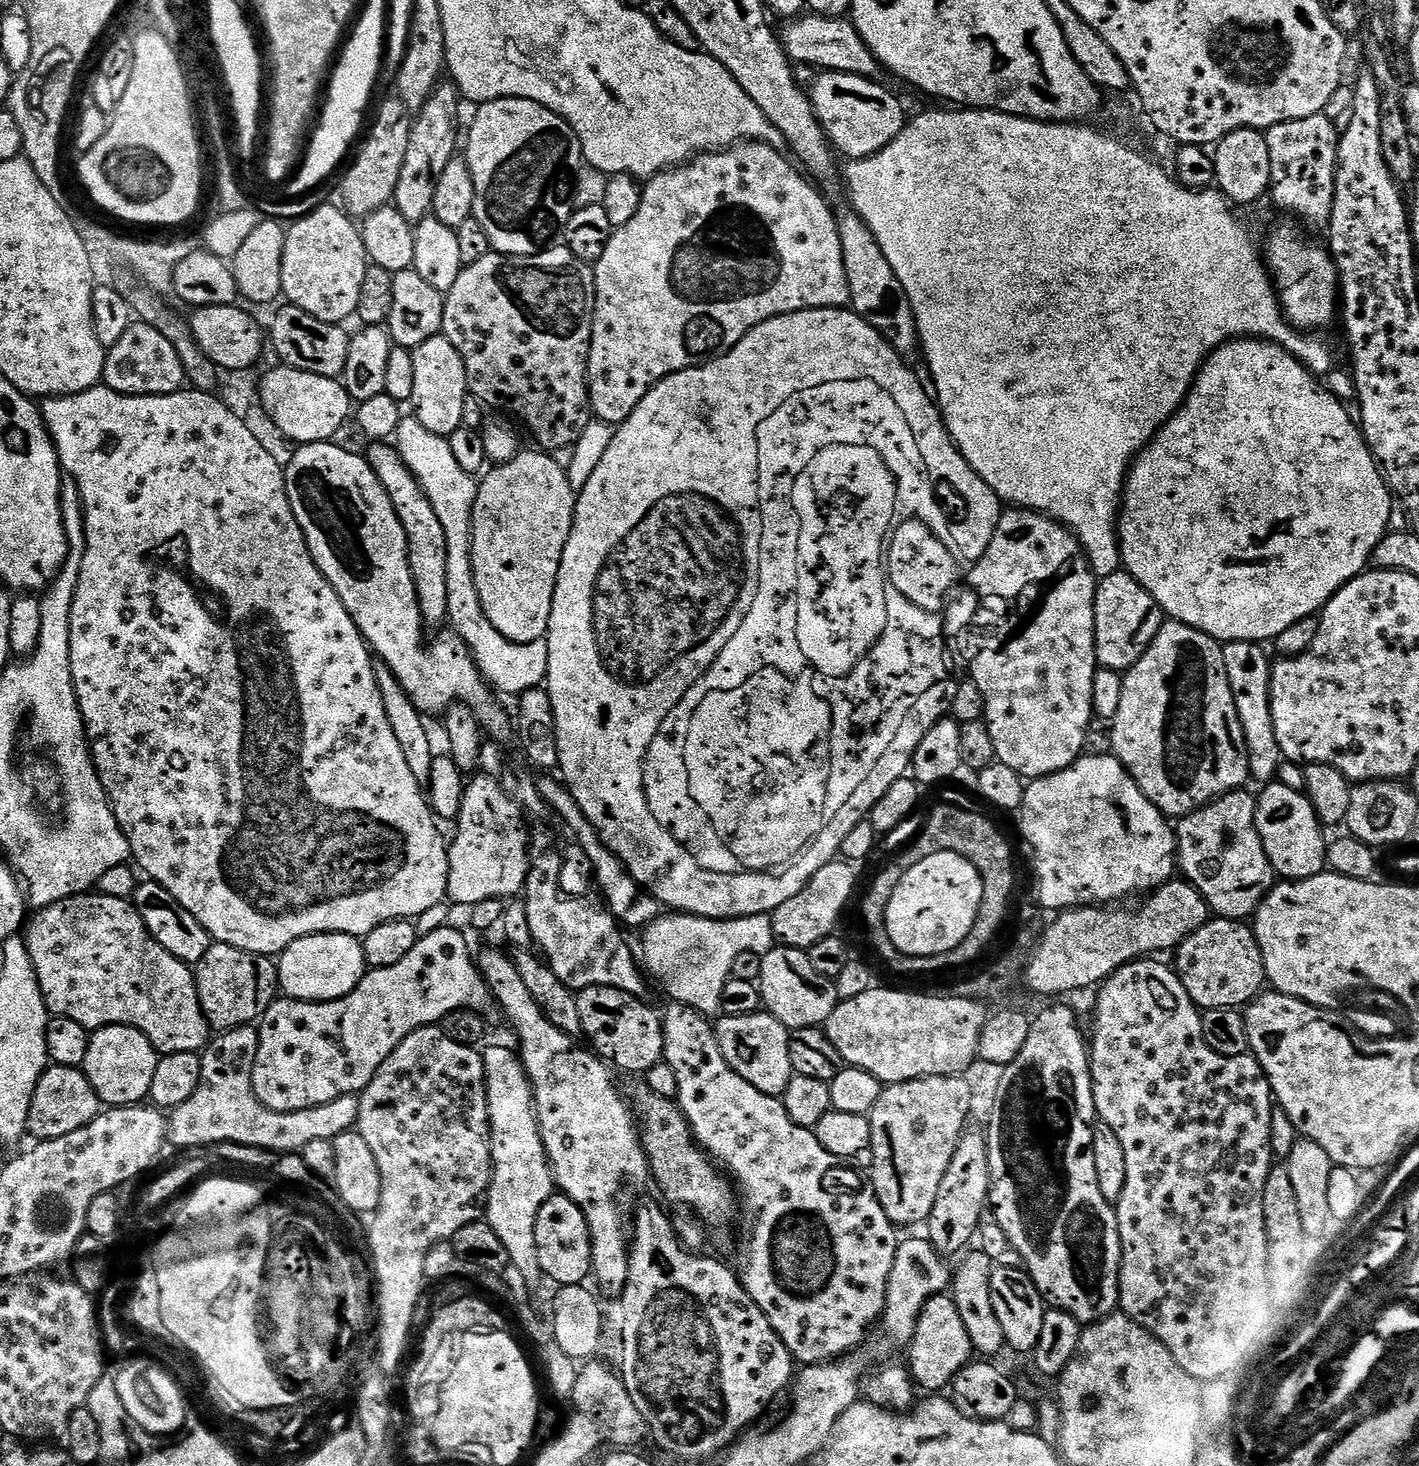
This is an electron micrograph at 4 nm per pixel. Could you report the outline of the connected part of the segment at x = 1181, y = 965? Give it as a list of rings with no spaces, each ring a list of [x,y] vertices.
[[[1223,918],[1209,919],[1207,924],[1194,930],[1194,934],[1190,934],[1180,943],[1180,947],[1175,949],[1174,956],[1176,956],[1174,971],[1179,976],[1182,986],[1186,986],[1186,994],[1190,994],[1192,1001],[1201,1010],[1210,1008],[1243,1009],[1265,991],[1264,959],[1256,941],[1256,933],[1247,923]]]

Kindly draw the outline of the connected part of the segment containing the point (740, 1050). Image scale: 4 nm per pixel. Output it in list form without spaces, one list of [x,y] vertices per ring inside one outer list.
[[[764,1010],[745,1016],[721,1015],[714,1027],[716,1041],[730,1067],[739,1076],[746,1078],[750,1086],[762,1090],[762,1094],[783,1097],[786,1086],[794,1075],[790,1066],[789,1028]]]

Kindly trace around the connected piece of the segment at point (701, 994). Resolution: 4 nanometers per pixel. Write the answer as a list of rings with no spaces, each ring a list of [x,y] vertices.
[[[661,914],[643,929],[642,936],[642,960],[646,968],[648,963],[649,970],[660,979],[675,1003],[684,1004],[705,1018],[720,1012],[722,990],[731,977],[738,954],[753,952],[762,957],[774,946],[771,915],[711,920],[691,914]]]

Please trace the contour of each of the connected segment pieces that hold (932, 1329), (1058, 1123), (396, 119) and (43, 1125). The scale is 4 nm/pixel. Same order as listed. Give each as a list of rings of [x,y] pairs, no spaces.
[[[941,1294],[926,1302],[918,1318],[918,1330],[914,1330],[914,1338],[906,1349],[906,1355],[906,1367],[915,1387],[920,1390],[925,1388],[925,1393],[928,1394],[947,1389],[953,1378],[968,1364],[973,1363],[974,1349],[970,1336],[962,1323],[956,1304],[949,1295]]]
[[[1052,1006],[1042,1011],[1030,1022],[1030,1032],[1027,1034],[1026,1045],[1022,1046],[1014,1062],[1001,1069],[1001,1076],[996,1086],[996,1096],[986,1127],[987,1152],[989,1160],[989,1205],[1002,1230],[1006,1232],[1011,1245],[1018,1250],[1024,1262],[1024,1268],[1033,1280],[1042,1299],[1053,1309],[1064,1310],[1077,1319],[1080,1325],[1087,1326],[1105,1319],[1119,1309],[1120,1303],[1120,1272],[1121,1272],[1121,1236],[1113,1203],[1102,1194],[1098,1186],[1098,1172],[1094,1161],[1094,1146],[1092,1139],[1098,1123],[1094,1090],[1092,1089],[1092,1073],[1090,1052],[1086,1038],[1078,1028],[1078,1020],[1072,1009],[1066,1006]]]
[[[398,98],[388,100],[376,112],[372,129],[363,137],[364,145],[356,156],[356,161],[348,168],[340,192],[344,195],[342,207],[349,216],[363,218],[372,216],[379,208],[387,208],[393,203],[398,186],[398,174],[402,174],[402,162],[406,162],[406,146],[410,146],[413,113]]]
[[[52,1064],[45,1068],[42,1078],[38,1078],[38,1086],[30,1102],[27,1135],[33,1141],[66,1138],[66,1134],[74,1134],[74,1130],[82,1130],[94,1118],[99,1116],[102,1105],[98,1094],[90,1086],[80,1068],[67,1068],[61,1064]]]

